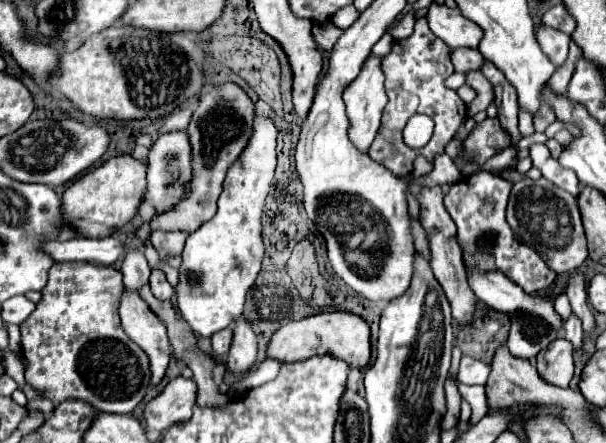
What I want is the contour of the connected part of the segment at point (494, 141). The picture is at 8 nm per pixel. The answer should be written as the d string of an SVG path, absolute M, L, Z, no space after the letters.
M485 118L483 122L479 122L463 142L465 154L471 162L477 164L485 164L489 158L505 150L509 144L511 136L501 128L497 118Z

